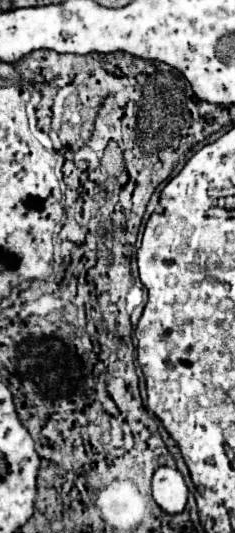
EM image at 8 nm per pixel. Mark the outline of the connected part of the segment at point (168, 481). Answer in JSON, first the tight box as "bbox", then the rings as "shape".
{"bbox":[153,466,187,514],"shape":[[[161,466],[153,474],[153,498],[167,514],[183,512],[187,504],[187,484],[177,468]]]}

